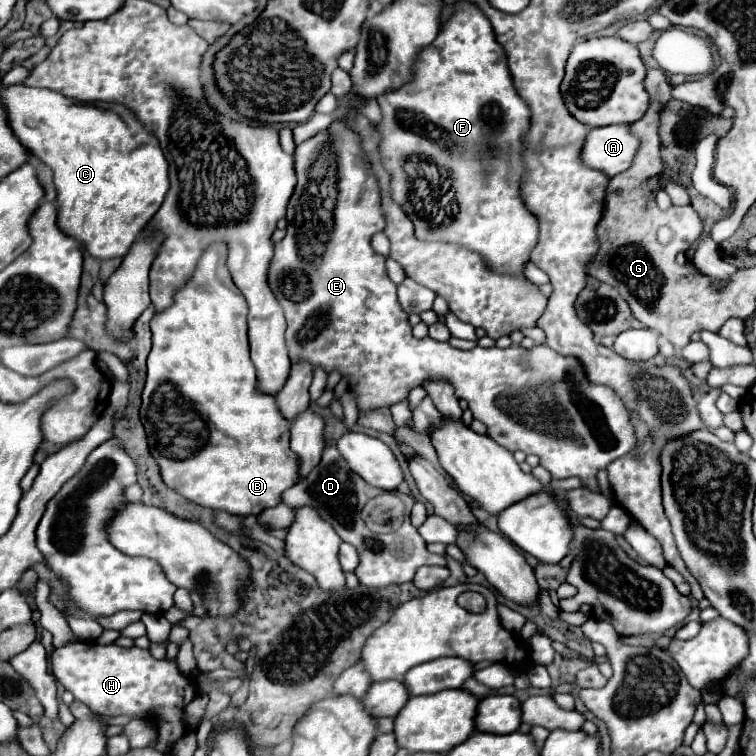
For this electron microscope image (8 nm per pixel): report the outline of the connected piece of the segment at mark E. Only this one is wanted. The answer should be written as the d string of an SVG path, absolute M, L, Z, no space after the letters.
M334 122L328 128L328 132L320 132L316 136L312 136L310 140L302 142L300 146L296 146L296 176L298 176L298 184L296 184L296 190L294 190L294 194L290 198L288 214L286 214L286 220L288 220L286 236L284 236L284 240L280 240L280 242L274 244L274 258L272 258L270 268L268 268L268 286L276 294L276 300L280 302L280 306L284 310L284 316L286 316L286 322L288 322L288 328L286 328L286 346L288 346L290 360L292 362L308 362L312 368L324 368L328 374L334 372L334 370L338 370L344 378L348 378L348 390L354 394L356 406L358 406L360 412L370 412L370 410L378 410L378 408L390 408L394 404L398 404L398 402L404 402L404 400L408 400L410 390L422 386L426 380L446 380L446 382L452 382L452 386L456 388L456 398L468 402L468 408L472 410L474 418L480 420L480 422L484 422L488 426L488 436L492 440L496 440L500 446L504 446L510 452L522 450L524 454L536 454L542 460L542 466L552 474L552 478L578 476L582 480L584 488L600 492L598 484L592 484L592 481L596 480L598 470L606 468L610 462L614 462L616 458L624 456L634 446L632 424L630 424L628 412L626 412L624 404L620 402L620 398L610 388L606 388L606 386L592 386L586 380L584 370L582 370L582 366L578 364L576 358L560 356L558 352L554 352L548 346L534 346L532 350L514 348L514 346L510 346L506 350L500 350L496 346L494 348L480 348L480 346L476 346L476 348L464 352L464 350L452 348L448 342L436 342L432 338L422 338L422 340L414 338L412 336L412 328L408 324L408 316L404 314L404 310L398 304L396 284L392 284L390 278L388 278L388 274L386 274L386 268L384 268L386 258L380 256L380 254L376 254L372 250L372 246L370 246L372 234L376 234L376 232L380 232L384 228L384 214L382 214L382 208L380 208L380 192L378 192L376 176L374 176L374 172L370 168L368 158L360 150L360 142L358 142L356 134L352 134L352 130L348 130L342 122Z

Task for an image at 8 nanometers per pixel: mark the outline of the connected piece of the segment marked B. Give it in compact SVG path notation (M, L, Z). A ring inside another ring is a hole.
M214 242L208 244L204 248L204 254L200 256L196 270L192 272L192 276L188 278L188 282L184 286L180 286L180 290L172 296L172 306L168 306L162 312L156 312L150 328L152 328L152 352L148 356L148 376L146 376L146 386L142 392L142 408L140 408L140 420L146 428L148 434L148 448L152 458L156 460L158 468L160 468L160 476L164 480L164 484L172 490L176 490L178 494L182 494L184 498L188 498L190 502L196 502L200 506L212 508L212 510L224 510L236 516L250 516L250 514L260 514L264 508L276 506L280 504L280 494L294 486L298 482L298 458L296 454L290 450L288 440L290 440L290 424L282 418L278 406L276 406L276 398L272 396L264 396L258 392L256 386L256 374L254 374L254 366L250 360L250 352L248 352L248 336L246 336L246 314L248 314L248 306L244 296L240 294L240 290L236 288L236 284L230 278L230 272L226 268L226 258L228 258L228 248L222 242ZM162 384L172 384L174 390L182 396L154 396L156 390Z

